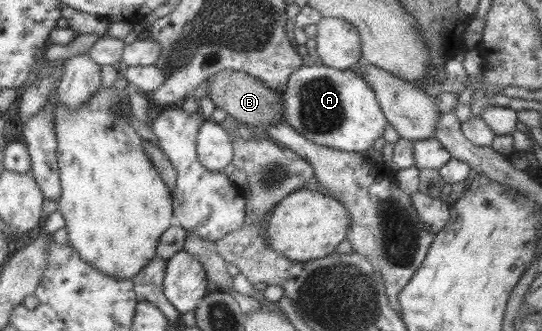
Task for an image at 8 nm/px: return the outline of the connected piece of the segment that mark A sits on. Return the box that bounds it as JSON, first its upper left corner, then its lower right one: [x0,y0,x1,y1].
[281,61,387,152]

